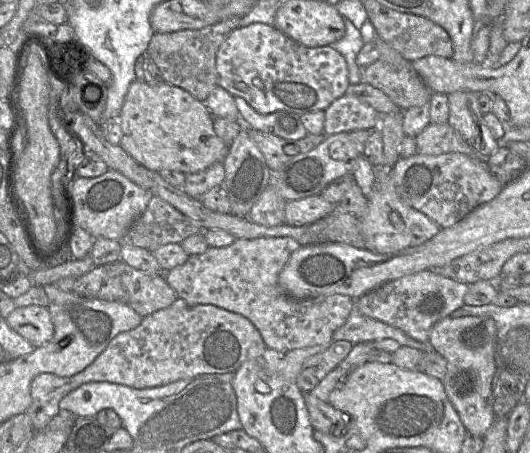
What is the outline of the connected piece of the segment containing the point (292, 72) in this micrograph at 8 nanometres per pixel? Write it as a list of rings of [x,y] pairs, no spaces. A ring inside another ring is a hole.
[[[263,23],[238,27],[229,34],[218,48],[216,72],[217,86],[243,98],[262,114],[285,111],[303,115],[325,110],[350,85],[346,61],[330,45],[305,47],[274,25]]]

